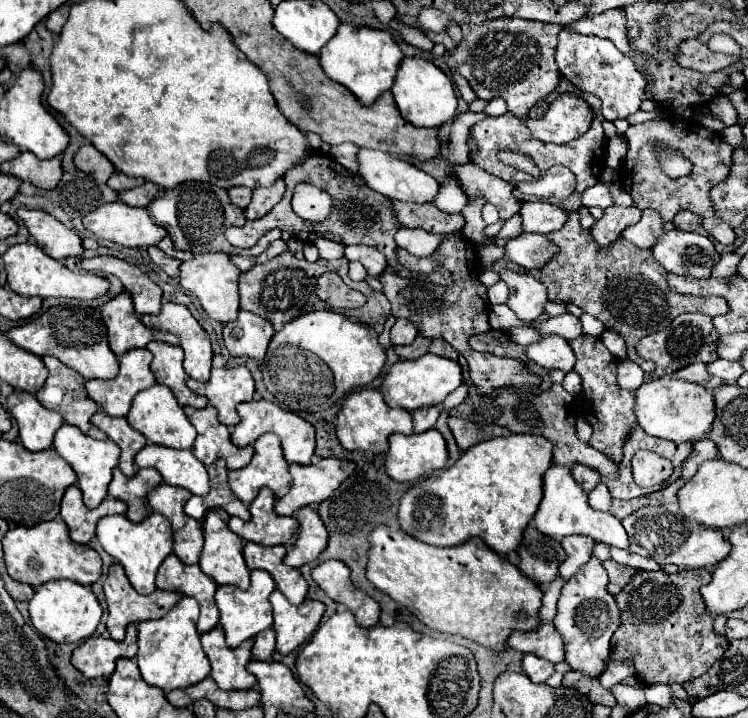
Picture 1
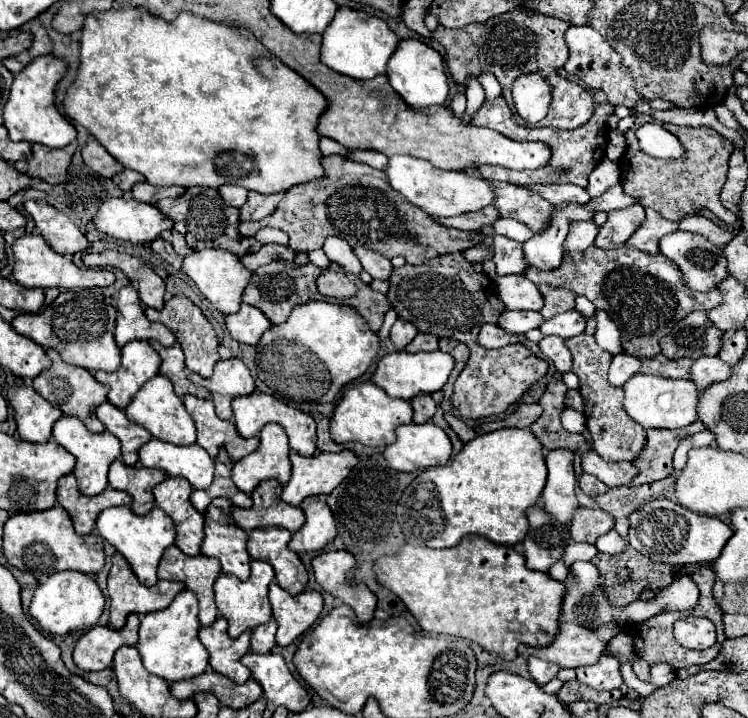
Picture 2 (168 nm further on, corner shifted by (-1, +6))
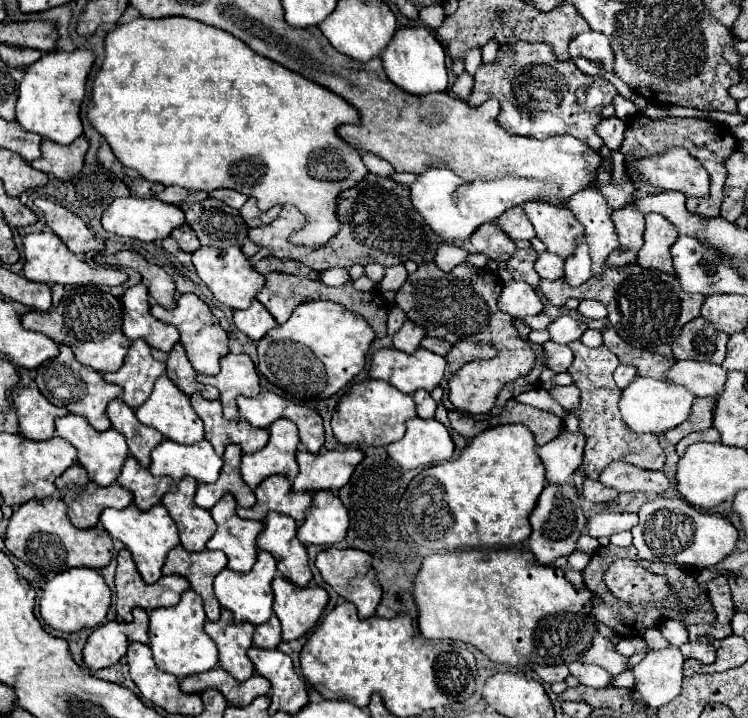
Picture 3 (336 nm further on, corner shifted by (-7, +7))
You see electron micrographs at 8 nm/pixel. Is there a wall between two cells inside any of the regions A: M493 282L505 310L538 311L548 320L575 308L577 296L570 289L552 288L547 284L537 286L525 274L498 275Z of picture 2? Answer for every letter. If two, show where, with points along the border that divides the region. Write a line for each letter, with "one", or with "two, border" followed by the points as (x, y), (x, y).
A: two, border (538, 286), (537, 288), (544, 302), (539, 311)

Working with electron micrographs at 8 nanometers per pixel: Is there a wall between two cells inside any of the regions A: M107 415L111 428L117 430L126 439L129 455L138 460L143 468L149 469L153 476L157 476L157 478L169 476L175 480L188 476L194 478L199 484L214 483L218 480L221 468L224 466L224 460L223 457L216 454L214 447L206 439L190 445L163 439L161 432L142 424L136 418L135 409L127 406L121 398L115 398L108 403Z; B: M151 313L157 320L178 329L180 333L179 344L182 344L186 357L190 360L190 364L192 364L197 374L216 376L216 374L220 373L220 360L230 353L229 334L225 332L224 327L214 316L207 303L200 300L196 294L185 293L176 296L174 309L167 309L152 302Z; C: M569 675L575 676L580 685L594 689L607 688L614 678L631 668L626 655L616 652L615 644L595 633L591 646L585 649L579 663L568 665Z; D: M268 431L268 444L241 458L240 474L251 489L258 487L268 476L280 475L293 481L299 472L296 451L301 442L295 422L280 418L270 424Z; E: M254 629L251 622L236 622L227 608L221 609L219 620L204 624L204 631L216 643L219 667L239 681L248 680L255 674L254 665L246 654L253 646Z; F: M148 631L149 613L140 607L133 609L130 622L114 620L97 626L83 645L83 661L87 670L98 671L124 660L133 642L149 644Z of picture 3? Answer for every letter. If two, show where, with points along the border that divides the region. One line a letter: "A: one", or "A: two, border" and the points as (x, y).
A: two, border (163, 439), (150, 453), (149, 468)
B: one
C: two, border (580, 662), (601, 666), (612, 678)
D: one
E: one
F: one

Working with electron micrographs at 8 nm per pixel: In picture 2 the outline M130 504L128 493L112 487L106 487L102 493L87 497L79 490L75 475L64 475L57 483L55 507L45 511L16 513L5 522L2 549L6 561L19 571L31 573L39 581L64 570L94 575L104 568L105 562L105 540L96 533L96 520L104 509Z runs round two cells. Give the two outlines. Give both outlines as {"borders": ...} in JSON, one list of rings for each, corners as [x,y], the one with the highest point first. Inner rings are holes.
{"borders":[[[[64,475],[57,483],[57,504],[64,507],[76,533],[90,535],[96,531],[96,520],[104,509],[116,506],[130,506],[131,498],[125,491],[106,487],[102,493],[87,497],[81,493],[76,476]]],[[[59,504],[45,511],[16,513],[5,523],[2,549],[6,561],[19,571],[31,573],[39,581],[57,571],[72,570],[94,575],[104,568],[105,540],[96,531],[90,535],[78,535],[67,511]]]]}

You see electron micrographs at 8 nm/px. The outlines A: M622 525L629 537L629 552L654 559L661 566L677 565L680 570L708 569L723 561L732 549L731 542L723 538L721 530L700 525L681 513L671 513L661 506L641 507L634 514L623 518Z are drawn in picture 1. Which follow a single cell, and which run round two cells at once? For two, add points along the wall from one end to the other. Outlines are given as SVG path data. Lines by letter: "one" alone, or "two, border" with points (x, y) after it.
A: one

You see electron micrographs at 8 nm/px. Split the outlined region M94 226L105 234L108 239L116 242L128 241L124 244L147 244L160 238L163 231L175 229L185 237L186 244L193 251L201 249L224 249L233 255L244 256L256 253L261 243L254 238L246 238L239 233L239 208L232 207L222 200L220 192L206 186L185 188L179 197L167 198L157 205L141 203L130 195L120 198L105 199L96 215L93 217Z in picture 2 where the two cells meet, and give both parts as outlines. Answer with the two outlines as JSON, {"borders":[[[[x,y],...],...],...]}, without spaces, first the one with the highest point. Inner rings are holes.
{"borders":[[[[192,186],[185,188],[179,197],[167,198],[159,201],[158,209],[164,217],[173,221],[173,229],[185,237],[186,244],[193,251],[201,249],[224,249],[233,255],[244,256],[256,253],[261,243],[254,238],[246,238],[239,233],[239,208],[232,207],[222,200],[220,192],[206,186]]],[[[125,194],[120,198],[105,199],[96,215],[93,217],[94,226],[105,234],[108,239],[116,242],[128,241],[124,244],[147,244],[160,238],[163,231],[173,229],[173,221],[162,215],[157,205],[141,203],[130,195]]]]}

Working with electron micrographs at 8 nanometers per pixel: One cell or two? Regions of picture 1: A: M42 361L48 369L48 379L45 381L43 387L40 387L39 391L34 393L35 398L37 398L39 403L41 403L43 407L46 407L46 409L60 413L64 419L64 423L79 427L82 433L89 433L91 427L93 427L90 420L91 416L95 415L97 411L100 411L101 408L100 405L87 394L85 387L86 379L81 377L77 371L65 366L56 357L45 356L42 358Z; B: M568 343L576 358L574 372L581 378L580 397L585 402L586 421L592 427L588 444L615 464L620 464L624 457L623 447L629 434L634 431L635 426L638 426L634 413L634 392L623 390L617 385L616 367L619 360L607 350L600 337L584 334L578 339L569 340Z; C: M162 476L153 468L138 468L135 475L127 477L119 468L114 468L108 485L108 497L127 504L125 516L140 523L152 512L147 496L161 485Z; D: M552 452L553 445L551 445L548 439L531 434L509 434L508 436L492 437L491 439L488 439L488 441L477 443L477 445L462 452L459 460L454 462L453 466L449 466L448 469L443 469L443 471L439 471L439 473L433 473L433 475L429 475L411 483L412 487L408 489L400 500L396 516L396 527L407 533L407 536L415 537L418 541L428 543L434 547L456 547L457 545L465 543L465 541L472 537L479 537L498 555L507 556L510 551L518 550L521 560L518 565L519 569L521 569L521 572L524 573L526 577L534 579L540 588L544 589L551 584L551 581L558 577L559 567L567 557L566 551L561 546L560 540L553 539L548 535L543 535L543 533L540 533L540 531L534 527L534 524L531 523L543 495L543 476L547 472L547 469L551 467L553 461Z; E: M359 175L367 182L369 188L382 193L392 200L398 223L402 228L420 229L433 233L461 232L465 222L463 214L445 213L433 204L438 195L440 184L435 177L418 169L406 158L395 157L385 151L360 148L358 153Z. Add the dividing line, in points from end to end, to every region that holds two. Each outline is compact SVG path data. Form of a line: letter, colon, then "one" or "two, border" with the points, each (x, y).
A: one
B: one
C: one
D: two, border (530, 522), (522, 532), (518, 549)
E: two, border (393, 202), (398, 200), (418, 203), (430, 202), (432, 204)

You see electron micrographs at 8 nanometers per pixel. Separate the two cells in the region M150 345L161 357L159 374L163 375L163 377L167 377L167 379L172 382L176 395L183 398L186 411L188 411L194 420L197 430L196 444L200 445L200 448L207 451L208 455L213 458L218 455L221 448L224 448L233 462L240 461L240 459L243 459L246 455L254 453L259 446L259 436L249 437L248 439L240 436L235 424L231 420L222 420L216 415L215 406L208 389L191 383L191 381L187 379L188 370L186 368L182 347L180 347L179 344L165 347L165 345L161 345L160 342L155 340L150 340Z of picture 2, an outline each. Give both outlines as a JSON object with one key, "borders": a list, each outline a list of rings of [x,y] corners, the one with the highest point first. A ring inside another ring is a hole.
{"borders":[[[[150,340],[150,345],[161,357],[159,374],[167,377],[172,382],[178,397],[183,398],[185,395],[193,395],[200,399],[211,399],[211,393],[208,389],[191,383],[187,379],[188,370],[185,364],[184,352],[179,344],[165,347],[158,341]]],[[[185,395],[183,403],[194,420],[197,430],[196,444],[215,458],[221,448],[226,449],[233,462],[240,461],[258,449],[259,436],[246,439],[239,435],[231,420],[222,420],[215,413],[211,399],[200,399],[193,395]]]]}

